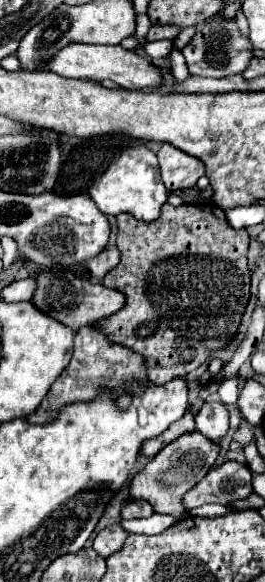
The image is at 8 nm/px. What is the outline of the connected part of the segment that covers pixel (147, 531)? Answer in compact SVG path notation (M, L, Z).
M155 513L147 519L129 519L129 521L121 521L121 525L129 531L129 533L143 533L143 535L155 535L159 531L165 531L169 527L173 527L177 521L187 519L189 515L181 515L181 517L173 517L173 515L161 515Z

